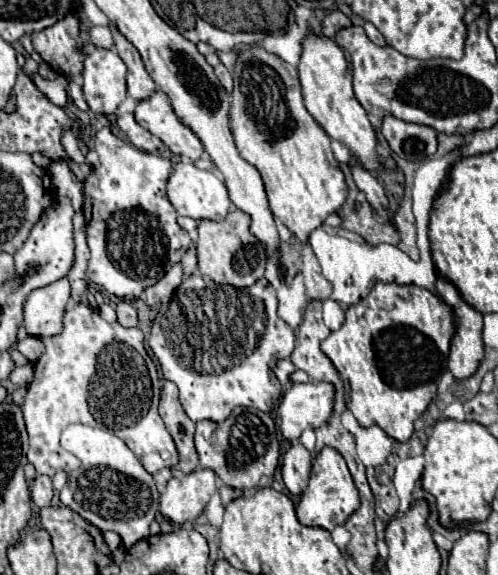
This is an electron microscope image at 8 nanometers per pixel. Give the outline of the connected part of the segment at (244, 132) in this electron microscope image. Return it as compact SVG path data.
M245 47L239 51L239 61L233 69L233 79L235 89L229 117L237 151L261 173L273 217L277 217L301 243L307 243L311 231L321 227L331 213L337 213L347 199L347 185L339 163L333 157L331 139L317 125L317 121L313 121L311 113L303 105L297 69L287 65L279 57L269 55L265 49Z

